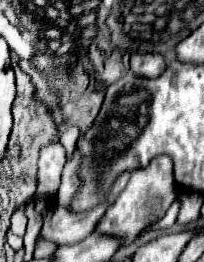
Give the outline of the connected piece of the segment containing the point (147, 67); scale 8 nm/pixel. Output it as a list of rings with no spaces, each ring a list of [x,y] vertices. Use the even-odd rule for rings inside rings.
[[[134,54],[130,58],[130,68],[140,78],[158,78],[166,70],[166,60],[162,54]]]

